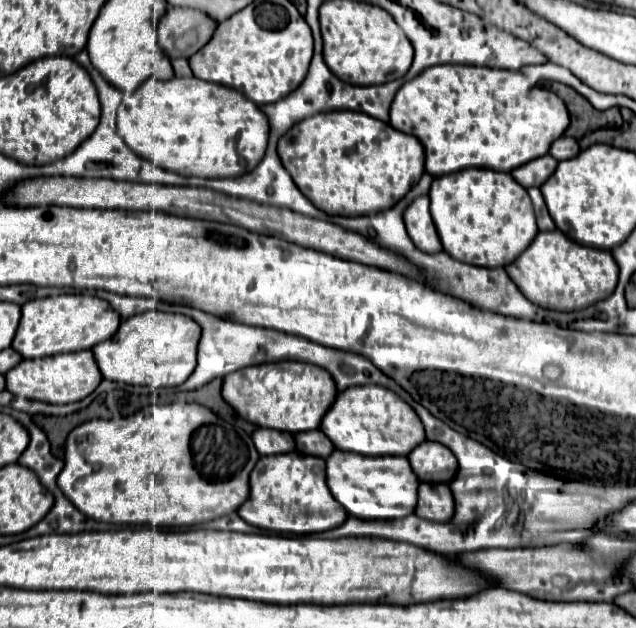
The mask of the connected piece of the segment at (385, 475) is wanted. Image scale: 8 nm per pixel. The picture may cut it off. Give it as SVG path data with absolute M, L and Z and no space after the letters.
M335 450L331 458L327 458L327 486L335 496L335 500L345 506L349 516L367 520L395 520L395 518L405 518L415 510L419 478L413 474L407 458L363 458L359 454L347 454Z

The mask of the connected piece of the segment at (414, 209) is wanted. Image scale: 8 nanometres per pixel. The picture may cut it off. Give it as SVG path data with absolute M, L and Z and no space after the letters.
M421 194L417 196L403 214L407 234L415 242L415 246L423 252L435 252L441 250L441 240L437 236L435 224L429 214L429 196Z

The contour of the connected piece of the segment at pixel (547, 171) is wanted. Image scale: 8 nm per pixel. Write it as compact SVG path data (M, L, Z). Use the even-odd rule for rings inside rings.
M547 154L547 156L535 158L535 160L519 166L519 168L515 168L515 170L511 172L511 176L513 176L523 188L541 186L541 184L555 172L555 166L557 166L557 160Z

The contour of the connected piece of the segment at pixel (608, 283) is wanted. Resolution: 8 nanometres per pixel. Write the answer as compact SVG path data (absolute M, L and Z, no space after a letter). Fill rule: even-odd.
M561 230L539 232L535 240L527 246L527 250L509 266L505 266L505 270L509 278L519 286L519 290L523 290L527 298L531 298L531 302L561 312L583 310L611 296L619 276L615 260L607 250L579 246L577 242L569 240Z

